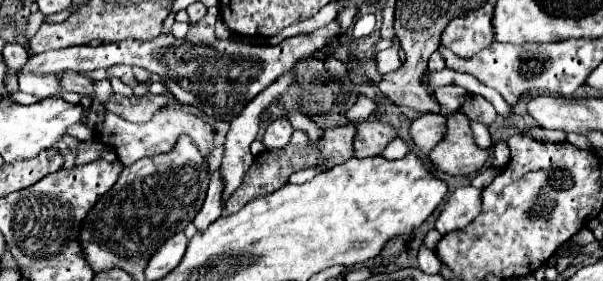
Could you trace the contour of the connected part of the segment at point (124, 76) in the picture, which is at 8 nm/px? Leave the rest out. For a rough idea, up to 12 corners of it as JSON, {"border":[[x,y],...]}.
{"border":[[116,66],[108,76],[132,86],[138,84],[130,66]]}

